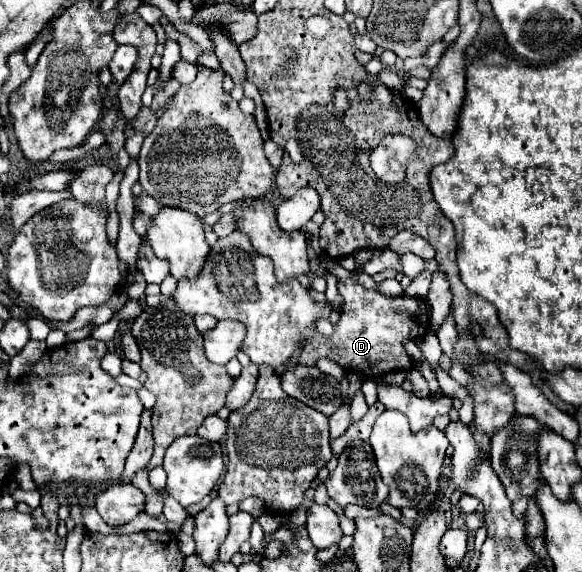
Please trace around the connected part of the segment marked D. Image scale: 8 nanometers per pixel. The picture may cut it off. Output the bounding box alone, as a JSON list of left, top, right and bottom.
[300,279,428,379]

